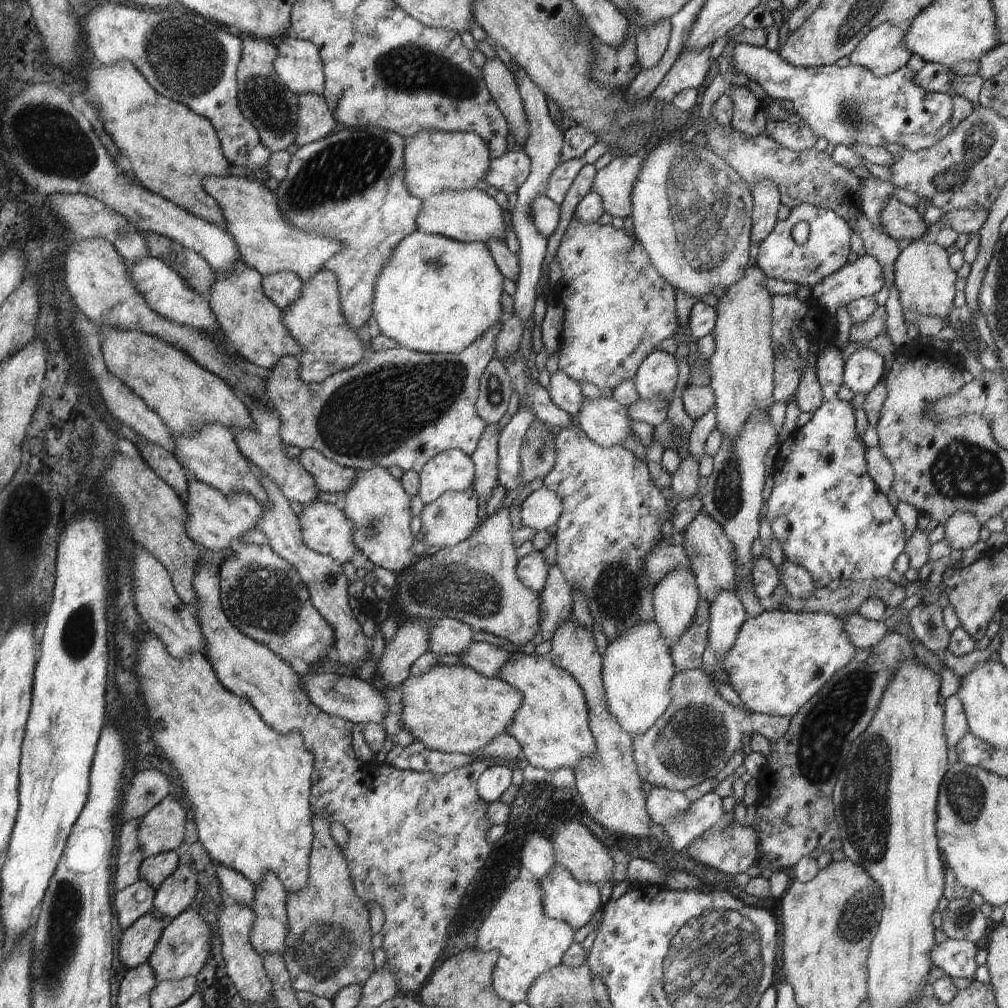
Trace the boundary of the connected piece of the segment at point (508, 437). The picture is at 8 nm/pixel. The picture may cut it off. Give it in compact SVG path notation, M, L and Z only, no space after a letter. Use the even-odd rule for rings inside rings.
M520 407L510 422L499 432L497 442L498 476L497 480L509 491L518 486L520 474L519 452L521 440L527 426L536 418L535 414L526 407Z

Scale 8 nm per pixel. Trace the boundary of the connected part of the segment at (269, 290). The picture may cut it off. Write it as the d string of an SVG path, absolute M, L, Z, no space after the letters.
M282 271L263 277L262 292L278 307L286 308L300 296L302 281L293 272Z

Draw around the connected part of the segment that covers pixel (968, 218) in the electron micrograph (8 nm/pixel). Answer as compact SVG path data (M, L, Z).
M988 209L950 211L943 214L938 223L927 226L926 238L937 235L943 228L952 229L958 234L977 233L987 219Z

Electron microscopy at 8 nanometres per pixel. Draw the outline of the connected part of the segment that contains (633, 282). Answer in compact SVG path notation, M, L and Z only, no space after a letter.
M574 216L558 246L556 256L558 262L560 262L562 277L552 286L552 294L563 302L565 308L560 350L557 354L559 368L572 378L572 380L580 382L580 384L582 381L588 381L594 383L598 388L610 388L612 390L614 387L622 384L623 380L633 380L640 363L646 360L646 357L650 353L657 350L660 342L674 336L674 329L678 325L675 288L657 271L657 268L654 268L650 257L634 234L629 235L623 229L615 229L611 224L602 226L596 222L583 225L582 223L578 223L577 220L578 218Z

